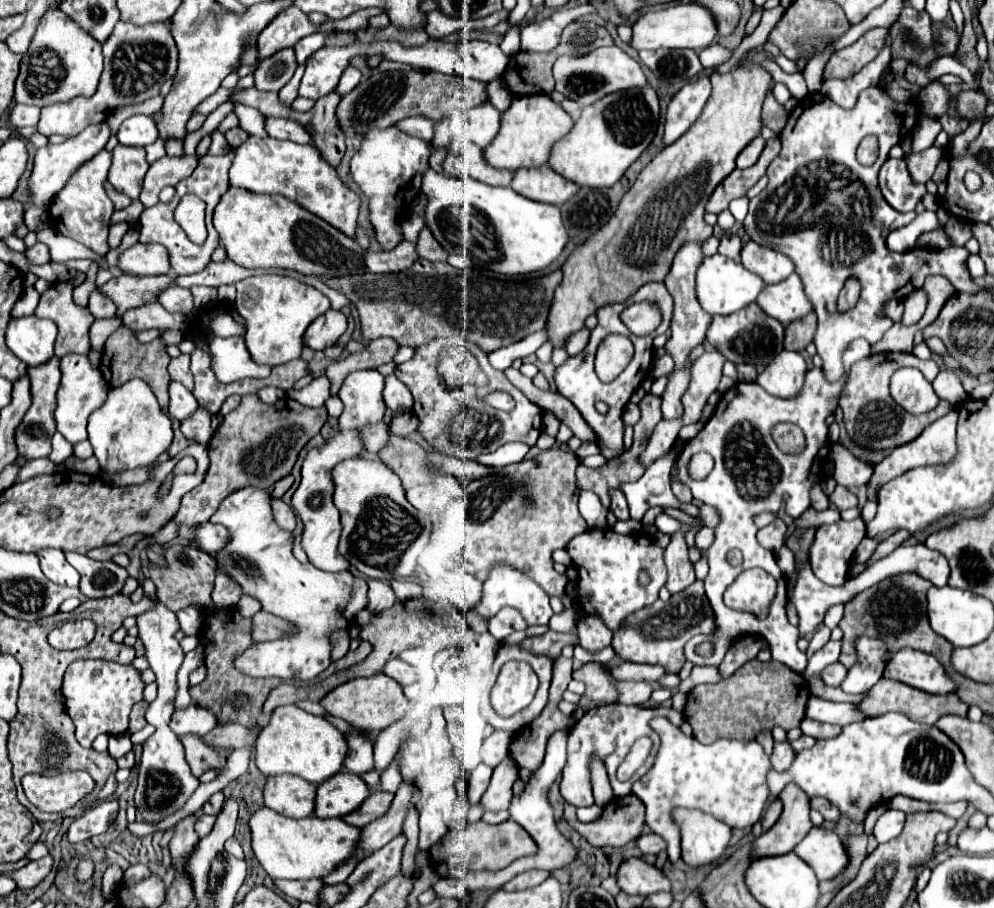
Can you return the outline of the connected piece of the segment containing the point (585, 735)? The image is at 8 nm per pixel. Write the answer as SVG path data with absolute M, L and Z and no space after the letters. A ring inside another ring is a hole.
M601 704L595 706L591 710L585 712L585 716L581 720L575 722L575 726L569 730L569 738L567 738L567 764L563 768L563 780L561 780L561 796L571 802L573 806L593 806L593 792L591 792L591 772L589 772L589 764L593 758L599 758L609 774L609 782L611 788L615 792L615 796L627 796L631 794L631 786L633 782L647 772L647 768L651 766L651 760L659 748L659 736L649 728L649 720L653 716L665 716L669 718L675 726L683 724L683 714L673 710L673 708L643 708L643 706L625 706L625 704ZM641 736L649 736L653 740L653 750L645 762L645 766L627 782L619 782L615 778L615 770L619 768L619 764L625 760L627 752L631 750L631 744L641 738Z

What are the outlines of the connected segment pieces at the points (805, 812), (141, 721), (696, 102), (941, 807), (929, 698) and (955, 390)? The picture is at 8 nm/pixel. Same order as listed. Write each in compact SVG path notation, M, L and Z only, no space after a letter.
M791 782L791 786L783 788L779 798L783 802L783 814L771 830L755 840L755 856L777 856L791 852L813 826L809 820L809 796L799 790L799 786Z
M145 700L137 702L137 704L131 708L131 714L129 714L129 732L131 732L131 734L137 732L137 730L141 730L141 728L147 724L147 720L145 720L145 710L147 710L147 702L145 702Z
M699 76L687 82L669 102L667 106L667 120L665 120L665 134L663 144L673 144L689 126L697 120L703 106L711 96L711 82L709 76Z
M957 802L957 804L935 804L935 810L951 816L951 818L961 818L967 810L967 802Z
M881 678L869 692L867 696L861 700L859 710L863 710L863 714L869 716L879 716L879 714L887 714L887 712L903 712L907 714L907 718L911 718L913 722L923 722L923 724L935 724L943 714L959 714L965 716L969 706L965 706L965 702L959 700L957 694L947 694L947 696L935 696L929 692L923 692L919 688L907 686L903 682L893 682L887 678Z
M943 368L943 370L937 374L937 378L933 380L933 388L935 388L935 392L937 392L939 398L947 400L947 402L953 404L953 406L959 406L959 404L963 404L965 400L969 400L969 394L963 390L963 386L961 386L957 374L953 374L953 372L947 370L947 368Z

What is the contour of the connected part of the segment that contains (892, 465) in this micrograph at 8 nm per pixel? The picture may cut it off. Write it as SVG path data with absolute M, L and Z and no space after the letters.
M943 416L939 420L935 420L931 426L927 426L913 442L909 444L903 444L899 448L895 448L883 462L879 462L875 468L873 468L873 476L871 476L871 482L867 484L867 500L877 500L877 492L879 488L897 478L899 474L905 474L907 470L911 468L919 468L919 466L931 466L931 464L943 464L943 462L949 462L953 456L955 456L955 416Z

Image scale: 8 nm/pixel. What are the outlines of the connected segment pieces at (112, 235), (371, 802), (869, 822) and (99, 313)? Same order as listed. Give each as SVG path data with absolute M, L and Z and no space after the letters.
M119 222L119 224L111 226L111 230L109 230L109 250L115 250L121 244L121 238L127 230L129 230L129 226L125 222Z
M373 792L373 794L367 796L367 800L363 802L363 806L359 806L359 810L355 810L351 814L345 814L343 820L347 824L351 824L351 826L363 828L369 822L381 818L389 810L391 800L393 800L393 794L389 794L389 792Z
M879 804L879 806L875 806L875 808L867 814L867 820L865 820L865 834L867 834L867 836L873 832L873 826L875 826L877 818L879 818L885 810L887 810L887 804Z
M93 294L89 298L89 306L93 308L91 314L95 318L111 318L115 314L115 304L107 296L101 296L101 294Z

